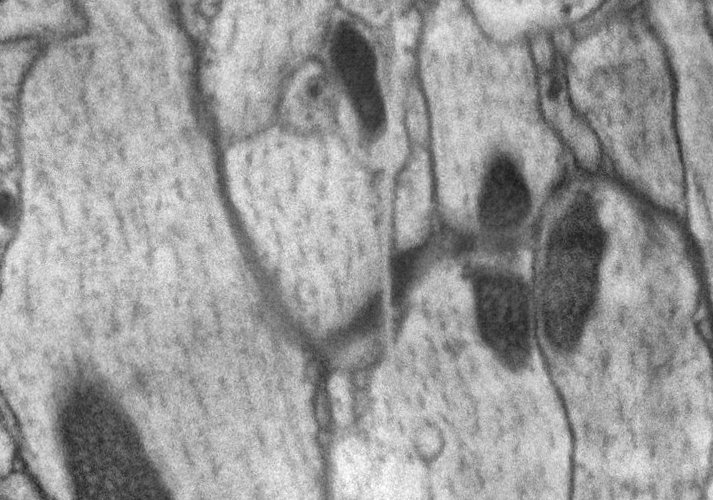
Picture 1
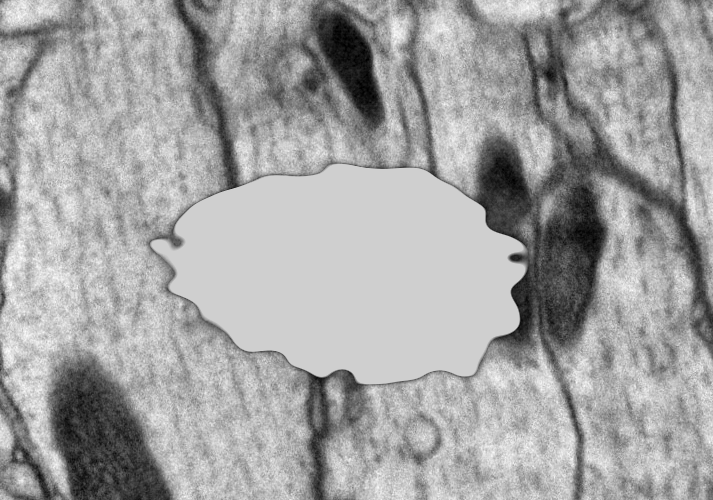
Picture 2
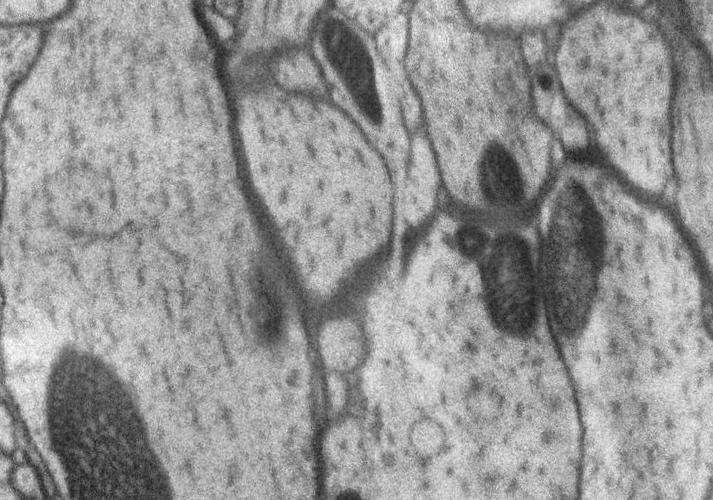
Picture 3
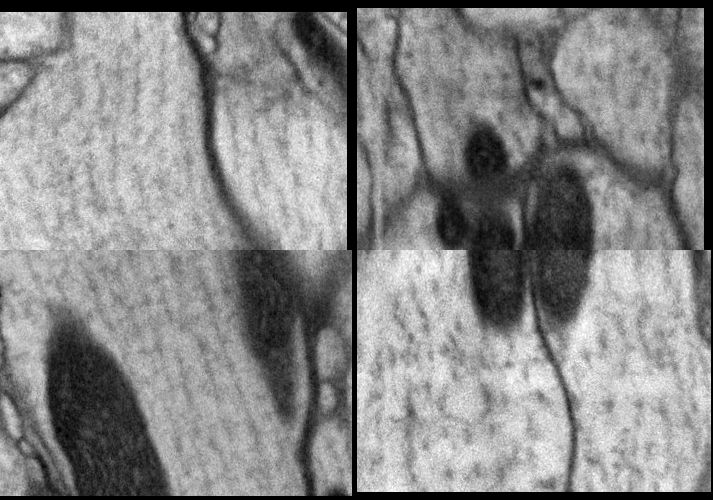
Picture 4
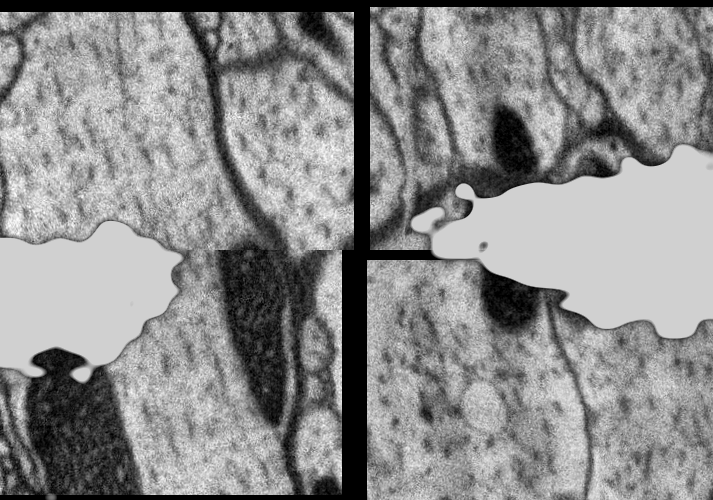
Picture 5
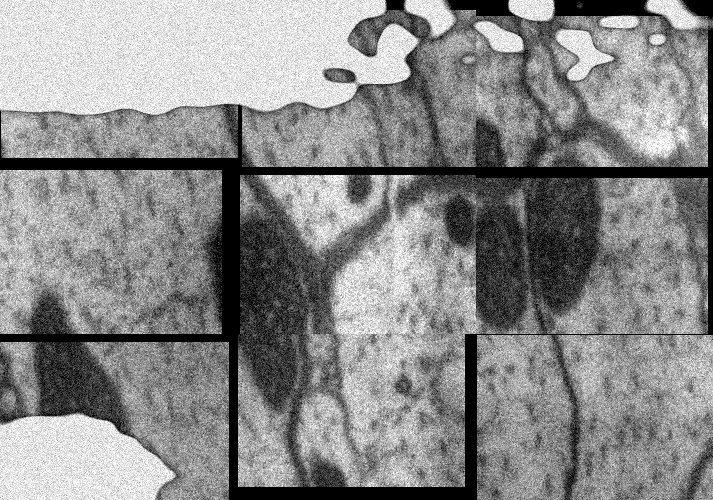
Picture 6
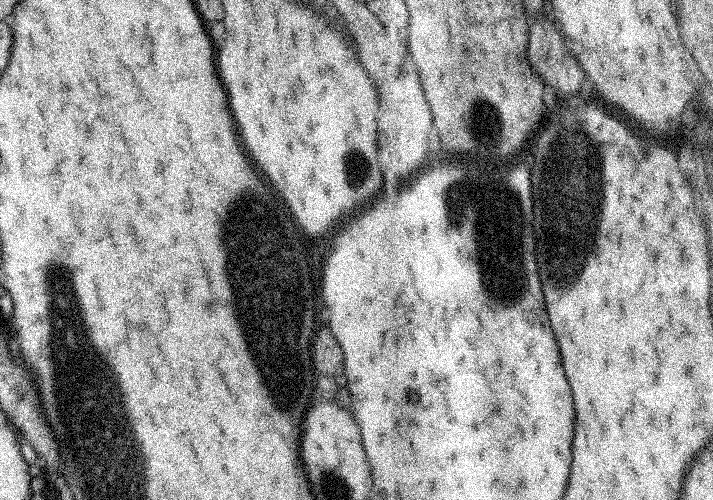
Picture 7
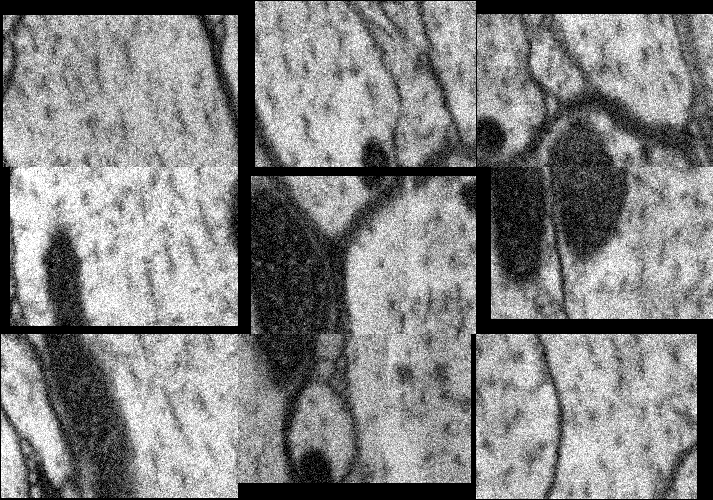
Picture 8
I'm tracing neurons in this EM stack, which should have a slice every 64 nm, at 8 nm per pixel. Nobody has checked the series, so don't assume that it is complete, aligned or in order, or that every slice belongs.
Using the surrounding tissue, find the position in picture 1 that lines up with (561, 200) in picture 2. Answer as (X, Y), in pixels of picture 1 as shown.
(562, 203)

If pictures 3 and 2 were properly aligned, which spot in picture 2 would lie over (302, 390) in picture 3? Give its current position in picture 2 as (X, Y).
(301, 396)

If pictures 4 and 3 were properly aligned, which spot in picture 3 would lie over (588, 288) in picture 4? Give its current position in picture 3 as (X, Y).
(598, 293)

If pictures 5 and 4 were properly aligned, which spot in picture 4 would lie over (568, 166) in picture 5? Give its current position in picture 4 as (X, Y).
(539, 162)

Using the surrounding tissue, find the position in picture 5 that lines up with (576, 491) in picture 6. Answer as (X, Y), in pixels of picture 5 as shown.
(589, 497)

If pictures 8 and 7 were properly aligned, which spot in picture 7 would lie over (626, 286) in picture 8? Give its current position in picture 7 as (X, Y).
(609, 296)

